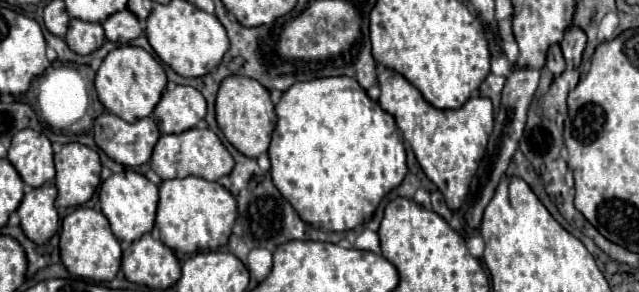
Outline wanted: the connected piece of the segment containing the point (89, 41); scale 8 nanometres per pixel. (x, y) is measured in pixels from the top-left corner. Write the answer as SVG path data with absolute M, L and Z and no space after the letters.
M71 19L65 41L71 47L71 51L75 51L79 55L89 55L103 45L105 31L103 31L101 23Z

